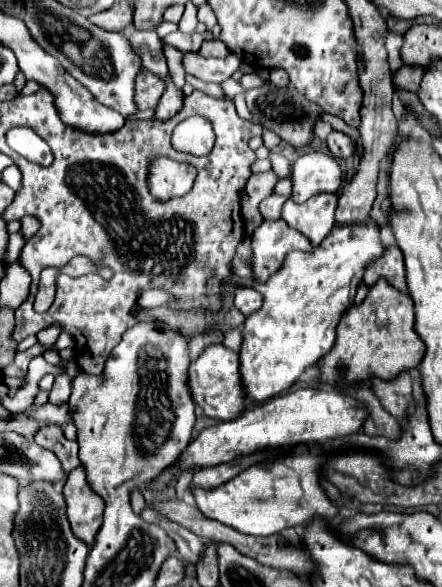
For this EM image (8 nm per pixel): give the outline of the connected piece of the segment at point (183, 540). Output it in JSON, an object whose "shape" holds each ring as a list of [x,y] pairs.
{"shape":[[[157,514],[155,522],[157,522],[159,526],[163,526],[165,532],[175,540],[179,556],[181,556],[185,562],[197,566],[197,562],[201,560],[203,548],[205,548],[205,546],[203,546],[203,538],[195,536],[193,532],[187,532],[183,526],[177,526],[177,522],[167,520],[167,518],[163,518],[161,514]]]}

